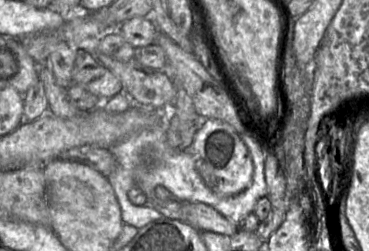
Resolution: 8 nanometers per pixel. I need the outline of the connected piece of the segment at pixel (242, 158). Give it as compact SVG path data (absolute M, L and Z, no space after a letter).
M206 119L195 134L190 152L205 184L218 196L236 195L250 186L254 171L250 152L228 123L218 119Z

